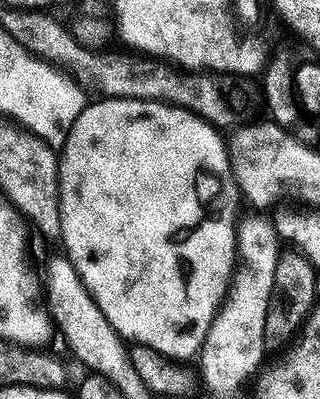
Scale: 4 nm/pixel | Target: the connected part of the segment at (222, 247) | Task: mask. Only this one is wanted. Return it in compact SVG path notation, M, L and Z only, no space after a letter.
M108 97L105 99L91 100L87 104L84 111L80 111L80 115L76 119L76 123L72 123L71 130L68 132L67 141L63 143L60 156L58 158L58 175L59 175L59 215L60 215L60 242L66 248L65 256L69 258L71 264L74 265L75 271L78 272L79 278L83 281L84 287L90 293L92 299L99 305L100 311L104 313L105 319L108 319L115 331L127 343L136 345L147 345L164 354L165 357L171 358L179 363L186 363L186 360L197 358L204 339L208 335L208 327L212 323L215 313L222 302L222 298L226 294L226 290L230 285L230 278L234 276L234 267L236 264L236 222L239 220L238 201L240 202L240 190L238 184L234 182L234 172L230 166L230 150L228 141L225 136L221 137L219 130L211 125L209 121L203 117L197 117L192 111L181 109L175 105L167 105L165 101L137 101L134 97Z

